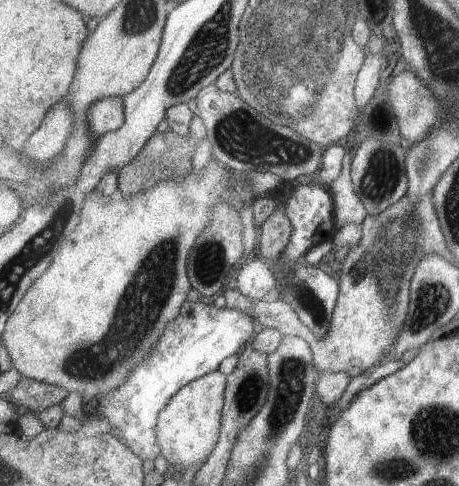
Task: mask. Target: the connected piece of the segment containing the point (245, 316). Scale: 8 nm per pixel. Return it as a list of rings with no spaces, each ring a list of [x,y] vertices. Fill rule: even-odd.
[[[209,300],[198,302],[187,301],[181,308],[181,314],[169,322],[155,352],[145,360],[143,368],[139,368],[131,374],[127,392],[125,388],[119,388],[111,400],[101,402],[95,407],[93,416],[105,418],[110,423],[111,432],[128,444],[144,461],[150,464],[157,456],[162,456],[161,444],[157,440],[157,418],[159,412],[163,412],[163,406],[173,398],[187,384],[203,378],[210,372],[217,371],[221,362],[233,354],[241,351],[251,342],[252,337],[260,329],[257,318],[246,310],[237,308],[217,308]]]

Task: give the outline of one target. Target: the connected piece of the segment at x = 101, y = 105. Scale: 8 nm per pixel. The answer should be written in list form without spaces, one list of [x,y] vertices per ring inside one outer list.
[[[124,97],[97,100],[89,108],[86,117],[95,140],[108,132],[119,130],[126,121]]]

